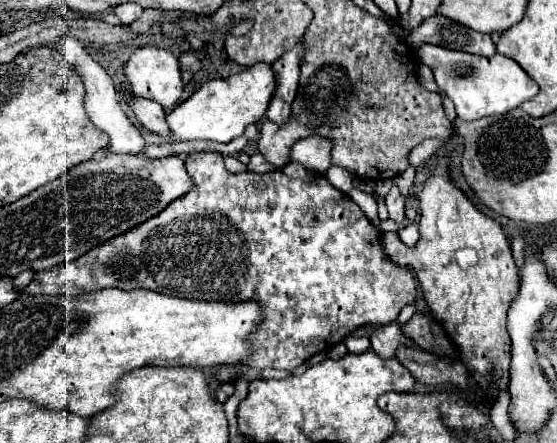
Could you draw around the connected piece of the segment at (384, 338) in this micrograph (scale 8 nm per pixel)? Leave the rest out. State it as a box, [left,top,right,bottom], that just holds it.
[370,323,416,359]

